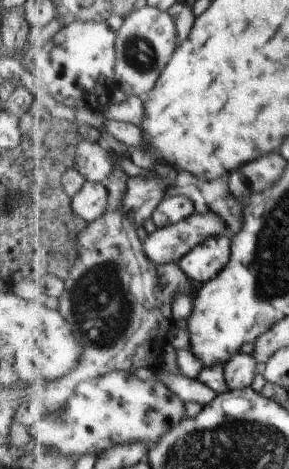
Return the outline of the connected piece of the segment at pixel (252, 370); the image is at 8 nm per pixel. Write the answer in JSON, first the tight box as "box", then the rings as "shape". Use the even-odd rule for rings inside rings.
{"box":[225,354,263,391],"shape":[[[252,354],[236,355],[225,366],[225,380],[228,391],[251,387],[256,375],[260,372],[263,372],[263,367]]]}

